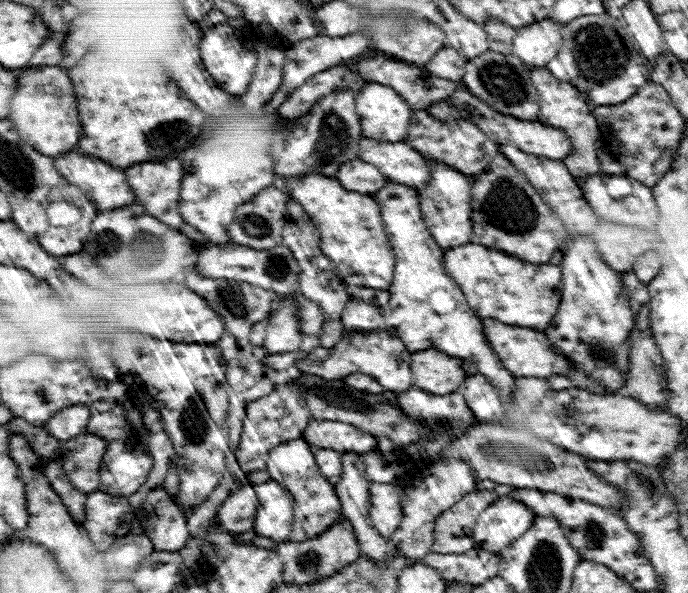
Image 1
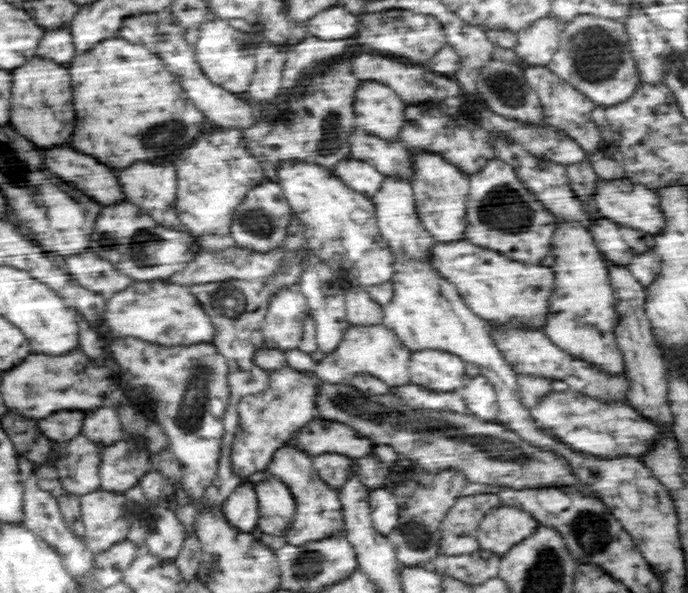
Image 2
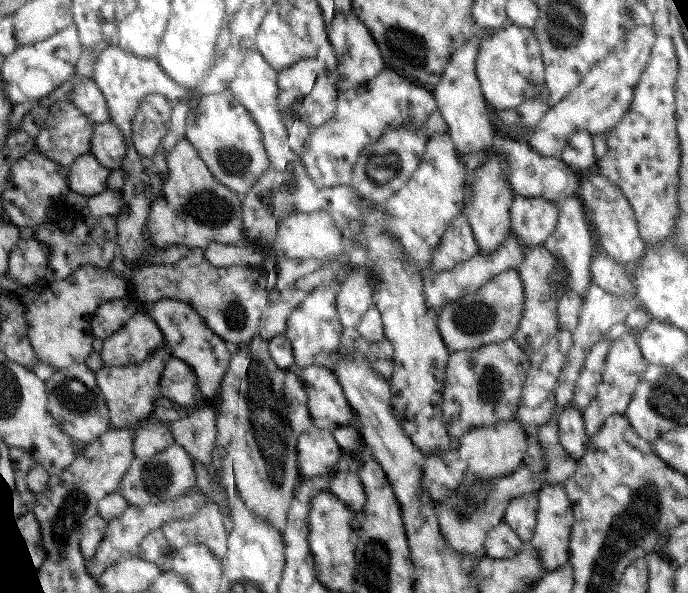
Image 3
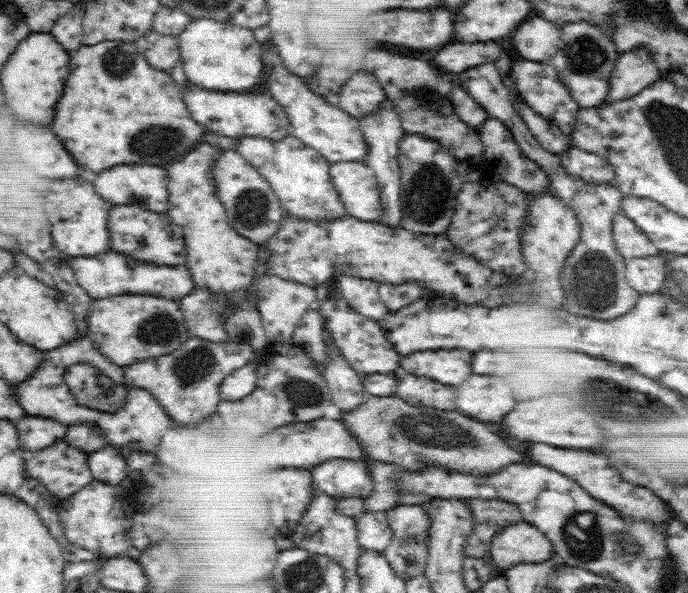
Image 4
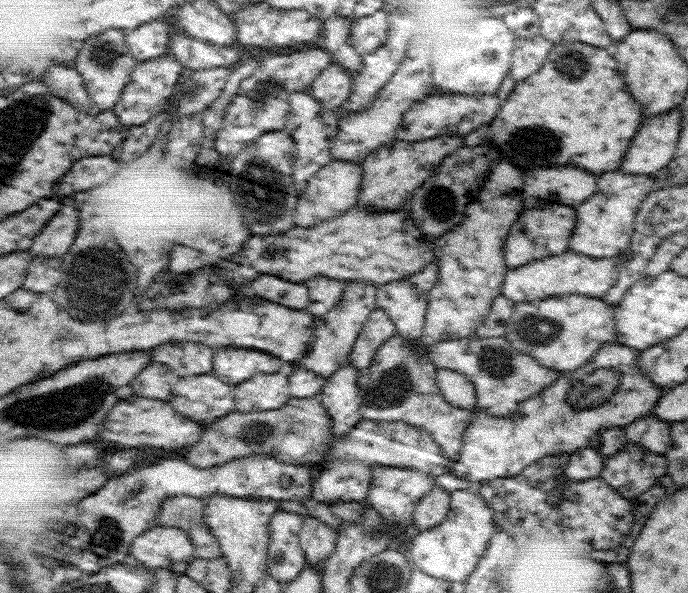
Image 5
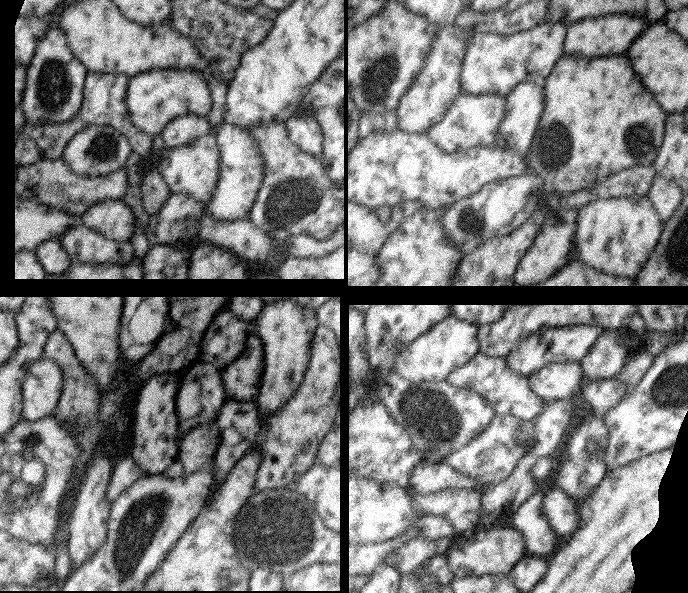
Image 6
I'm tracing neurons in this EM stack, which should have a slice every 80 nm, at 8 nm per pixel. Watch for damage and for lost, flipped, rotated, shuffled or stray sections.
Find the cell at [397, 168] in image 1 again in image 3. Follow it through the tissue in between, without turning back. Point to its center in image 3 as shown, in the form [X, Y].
[488, 215]

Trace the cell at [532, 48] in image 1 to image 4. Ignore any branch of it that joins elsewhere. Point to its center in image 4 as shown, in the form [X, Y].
[538, 40]

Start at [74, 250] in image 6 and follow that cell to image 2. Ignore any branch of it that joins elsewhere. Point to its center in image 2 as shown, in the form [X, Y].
[425, 500]

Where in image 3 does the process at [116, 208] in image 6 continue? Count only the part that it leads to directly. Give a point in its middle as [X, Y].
[150, 439]

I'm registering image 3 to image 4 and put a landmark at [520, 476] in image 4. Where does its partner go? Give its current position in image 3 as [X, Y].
[263, 521]

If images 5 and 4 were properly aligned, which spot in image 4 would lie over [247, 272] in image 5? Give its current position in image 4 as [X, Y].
[440, 272]

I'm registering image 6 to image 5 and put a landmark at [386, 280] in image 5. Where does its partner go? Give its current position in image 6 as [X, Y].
[377, 250]

